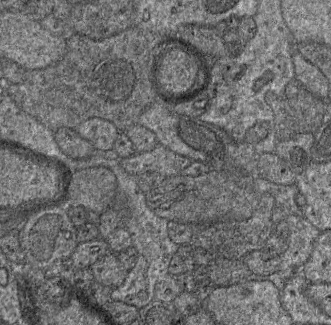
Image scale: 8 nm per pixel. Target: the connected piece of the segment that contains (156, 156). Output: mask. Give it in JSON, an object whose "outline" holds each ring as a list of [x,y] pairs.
{"outline":[[[158,144],[148,152],[135,153],[120,159],[122,168],[132,175],[144,172],[157,172],[165,177],[180,175],[191,164],[192,160],[179,155]]]}

